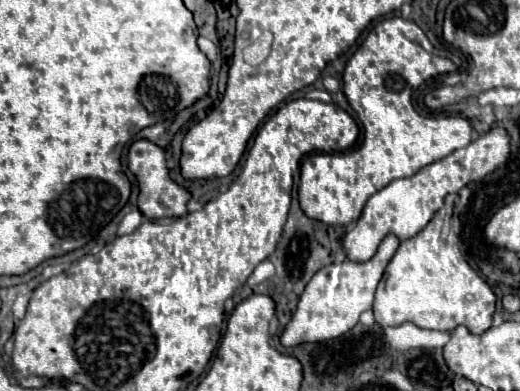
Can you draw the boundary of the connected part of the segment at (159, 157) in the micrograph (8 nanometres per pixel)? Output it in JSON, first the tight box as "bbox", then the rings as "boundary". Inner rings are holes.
{"bbox":[128,139,190,219],"boundary":[[[146,139],[134,141],[128,149],[128,169],[138,179],[138,187],[140,187],[138,209],[146,219],[164,219],[164,217],[182,217],[182,215],[186,215],[186,203],[190,199],[190,193],[184,187],[176,185],[168,177],[164,149],[160,149],[158,145],[154,145]],[[130,163],[132,163],[132,167],[130,167]]]}

